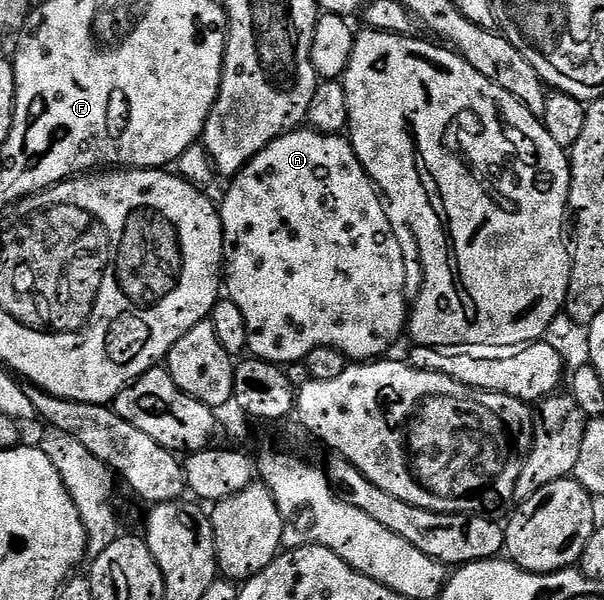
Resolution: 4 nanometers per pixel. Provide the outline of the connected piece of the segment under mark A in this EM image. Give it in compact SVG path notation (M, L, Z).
M302 126L292 132L277 136L271 144L264 146L242 171L229 181L230 189L220 200L222 214L222 251L224 253L224 292L229 300L240 306L244 322L248 326L246 343L251 357L267 360L269 364L285 366L305 361L306 356L317 348L335 348L346 355L350 362L373 362L385 357L386 352L397 342L408 328L408 296L406 300L406 256L402 244L390 225L391 213L383 197L370 181L360 158L356 158L354 147L345 135L326 135Z

